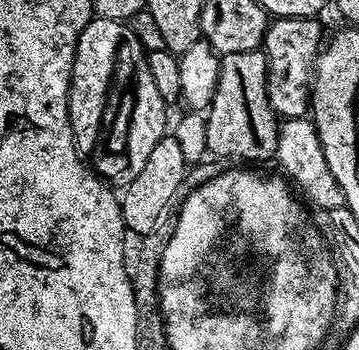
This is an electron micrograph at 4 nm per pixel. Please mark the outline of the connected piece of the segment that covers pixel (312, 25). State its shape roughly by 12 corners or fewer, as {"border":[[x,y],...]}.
{"border":[[306,16],[265,31],[272,108],[309,115],[316,58],[325,39]]}

